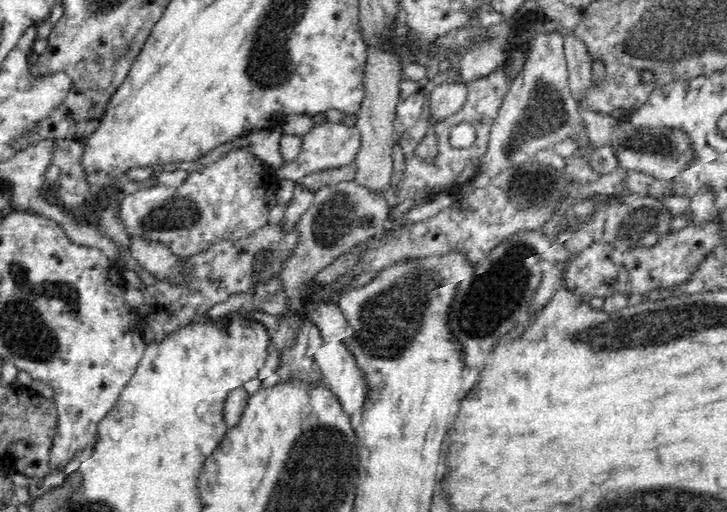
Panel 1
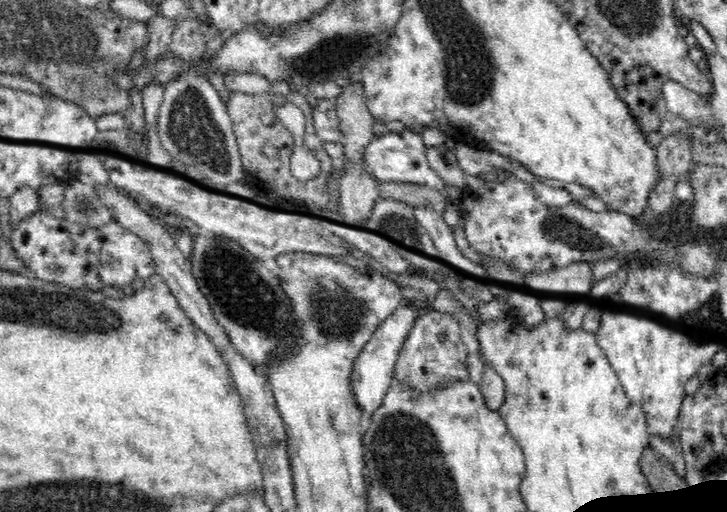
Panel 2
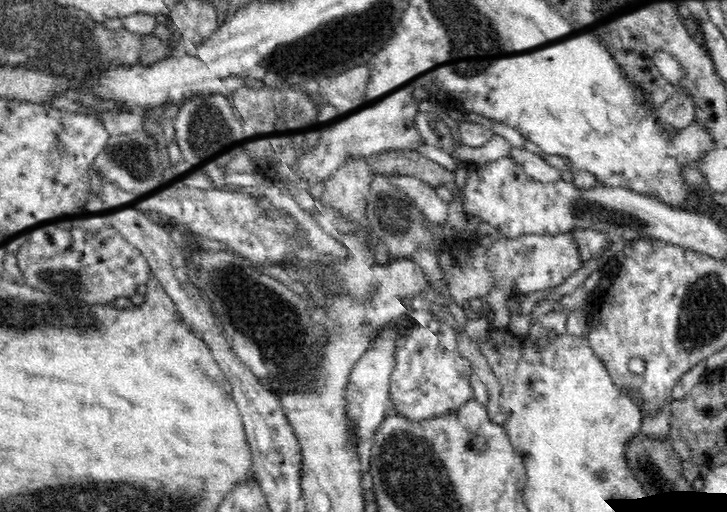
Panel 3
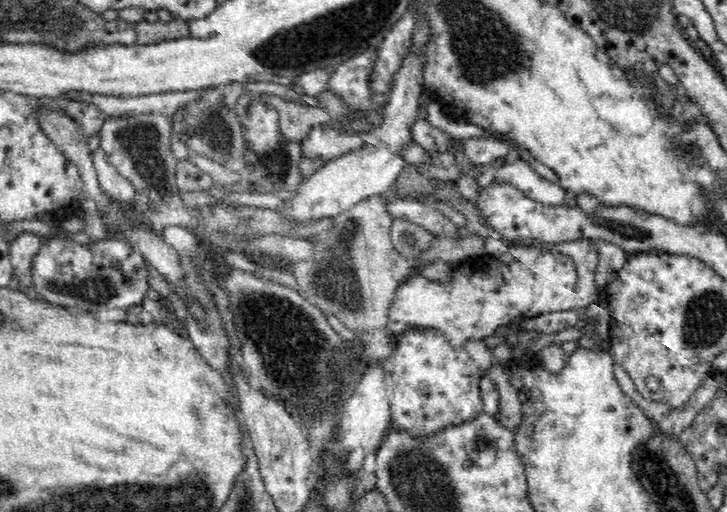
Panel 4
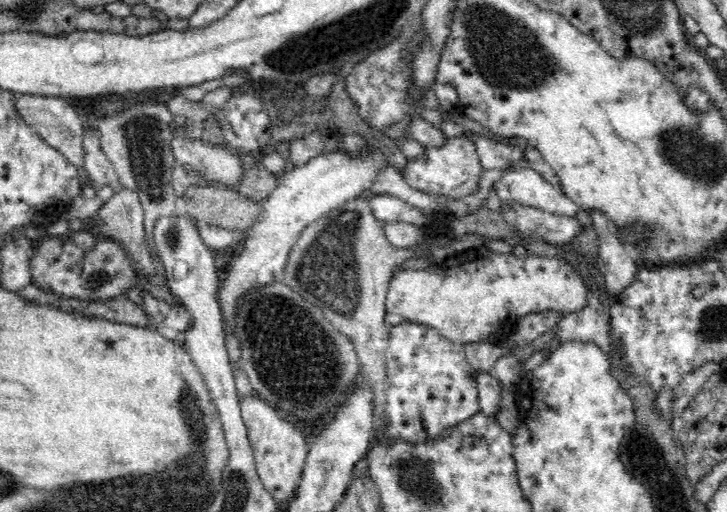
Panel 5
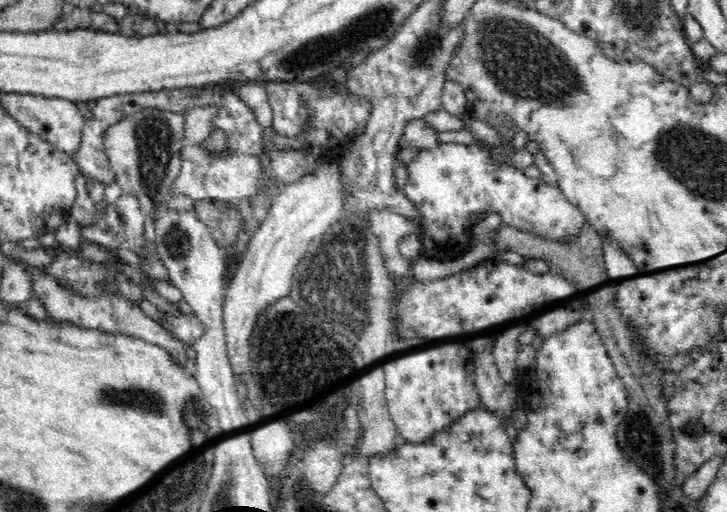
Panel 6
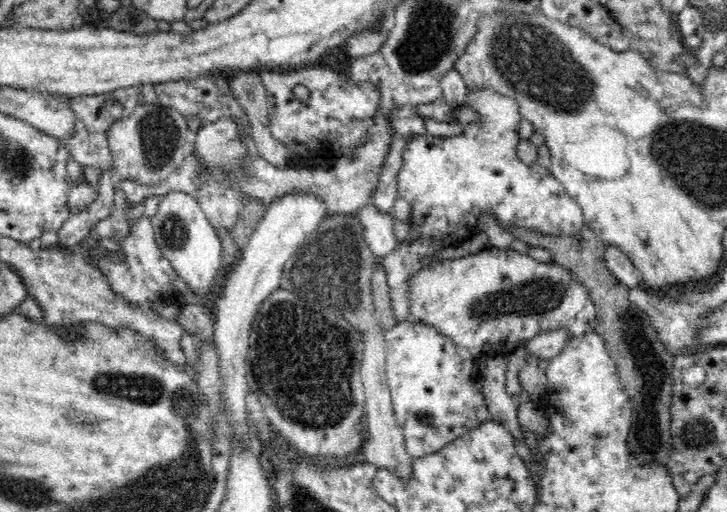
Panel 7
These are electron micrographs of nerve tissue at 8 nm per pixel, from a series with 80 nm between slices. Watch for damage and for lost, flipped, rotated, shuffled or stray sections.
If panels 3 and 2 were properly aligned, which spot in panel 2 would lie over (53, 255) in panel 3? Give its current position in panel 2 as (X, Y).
(54, 247)

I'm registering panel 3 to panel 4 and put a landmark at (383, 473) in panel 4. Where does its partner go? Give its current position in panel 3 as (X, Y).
(379, 469)

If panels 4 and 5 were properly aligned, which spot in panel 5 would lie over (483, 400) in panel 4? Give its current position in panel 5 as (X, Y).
(475, 394)

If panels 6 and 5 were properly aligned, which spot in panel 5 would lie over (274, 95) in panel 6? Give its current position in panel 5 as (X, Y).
(271, 90)

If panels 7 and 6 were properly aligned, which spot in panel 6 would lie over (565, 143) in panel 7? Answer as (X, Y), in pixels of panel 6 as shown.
(568, 148)

